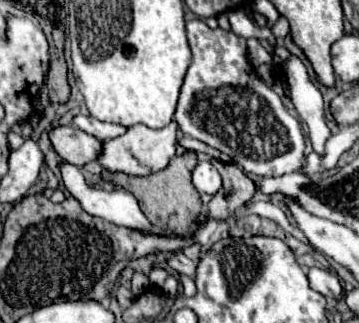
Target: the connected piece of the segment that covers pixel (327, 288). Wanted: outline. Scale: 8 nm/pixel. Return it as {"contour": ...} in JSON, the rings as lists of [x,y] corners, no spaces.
{"contour":[[[309,268],[309,284],[315,292],[323,296],[341,296],[341,282],[337,276],[333,276],[329,270],[321,268]]]}

